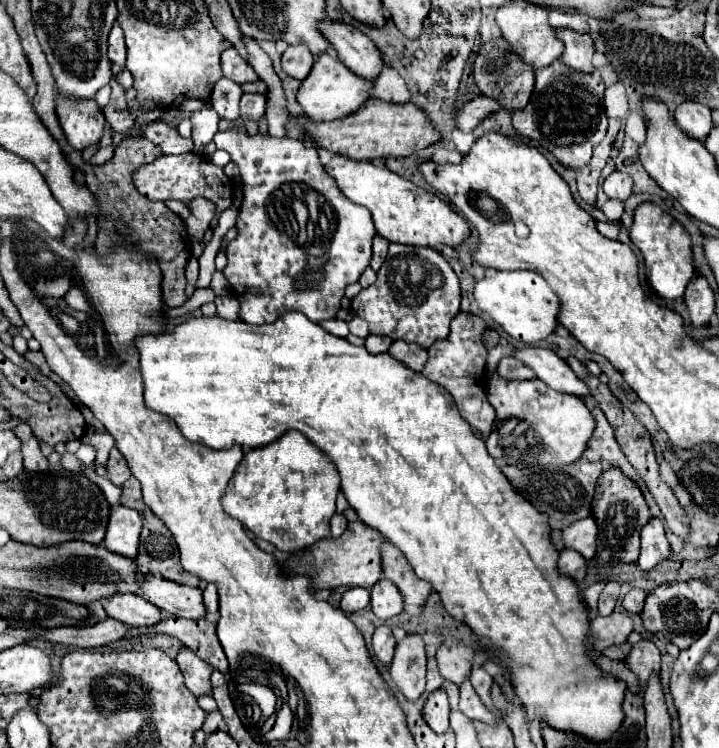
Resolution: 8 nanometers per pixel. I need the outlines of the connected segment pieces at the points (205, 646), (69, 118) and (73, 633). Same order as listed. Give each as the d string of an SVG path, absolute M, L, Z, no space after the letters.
M166 616L164 622L158 622L154 626L154 632L176 636L198 658L202 658L222 674L228 674L228 660L224 658L224 650L216 636L216 622L212 618L186 620L186 618Z
M58 96L56 104L64 136L76 152L84 152L88 146L100 142L106 128L106 120L94 100L72 100Z
M106 618L104 622L98 622L88 628L54 628L42 638L74 648L98 648L126 638L128 632L130 632L128 624L116 618Z

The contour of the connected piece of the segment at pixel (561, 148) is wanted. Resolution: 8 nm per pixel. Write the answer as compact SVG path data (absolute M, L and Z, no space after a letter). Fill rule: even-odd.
M556 60L542 70L536 70L536 86L526 108L512 114L518 134L538 140L542 148L552 152L558 162L572 168L582 168L590 162L594 146L604 138L608 118L604 112L604 82L594 74L572 70Z

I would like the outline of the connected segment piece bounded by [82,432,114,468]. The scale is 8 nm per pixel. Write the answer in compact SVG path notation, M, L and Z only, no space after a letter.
M98 432L98 434L86 434L82 438L82 442L88 442L92 446L96 446L96 450L98 450L92 468L106 466L106 462L108 462L108 450L114 446L114 438L108 432Z

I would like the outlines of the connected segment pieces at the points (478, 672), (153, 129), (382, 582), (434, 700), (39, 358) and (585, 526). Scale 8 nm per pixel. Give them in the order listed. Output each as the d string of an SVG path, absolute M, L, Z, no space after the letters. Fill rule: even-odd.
M480 667L471 670L470 681L485 707L501 718L502 715L496 709L489 692L493 683L492 677Z
M164 121L146 126L142 134L156 146L160 146L164 154L184 154L184 152L192 152L194 148L194 142L190 138L182 138L178 130L170 128Z
M380 578L372 586L372 600L370 600L372 612L380 620L388 620L402 612L402 594L396 588L394 582L388 582L388 578Z
M438 688L434 690L426 702L424 702L424 708L422 708L422 718L428 722L428 726L434 730L434 732L444 732L448 730L448 714L450 714L450 706L448 706L448 696L444 692L444 688Z
M28 350L28 352L26 352L26 358L28 358L28 360L30 360L34 366L38 366L43 375L50 378L57 384L62 382L61 378L51 371L42 352L30 352L30 350Z
M592 516L584 518L584 520L578 520L572 526L564 528L562 538L564 538L566 548L572 548L572 550L580 552L586 560L592 560L596 556L596 550L598 550L598 544L596 544L598 526L596 526Z

